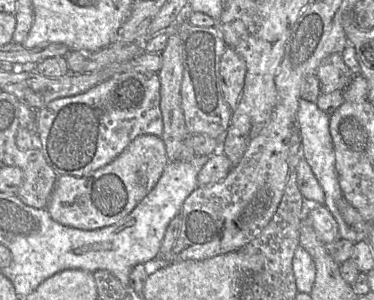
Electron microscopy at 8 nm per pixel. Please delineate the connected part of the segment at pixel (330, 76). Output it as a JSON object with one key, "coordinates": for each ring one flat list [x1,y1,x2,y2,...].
{"coordinates":[[333,53,326,57,316,70,320,82,321,94,344,91,351,83,354,74,345,64,342,53]]}

